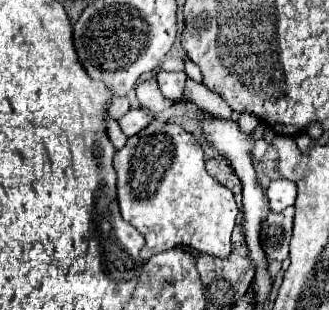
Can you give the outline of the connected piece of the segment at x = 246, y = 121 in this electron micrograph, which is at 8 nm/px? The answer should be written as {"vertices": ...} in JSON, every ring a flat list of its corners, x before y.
{"vertices":[[243,112,239,115,239,121,237,121,237,123,239,123,239,127,242,131,250,133,253,129,255,129,260,121,255,119,255,115,247,115,247,112]]}

